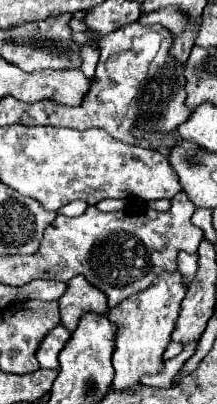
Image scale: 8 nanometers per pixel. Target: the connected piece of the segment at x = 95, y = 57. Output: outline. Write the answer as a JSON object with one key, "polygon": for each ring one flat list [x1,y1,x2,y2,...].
{"polygon":[[83,46,81,50,81,58,83,58,83,64,81,64,81,72,85,72,85,76,93,78,95,76,95,68,97,68,97,62,99,62,99,52,93,48,93,46]]}

